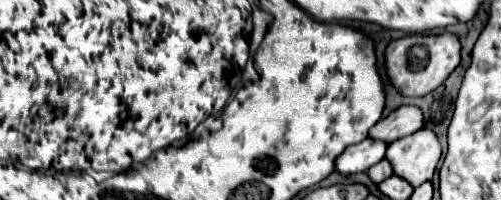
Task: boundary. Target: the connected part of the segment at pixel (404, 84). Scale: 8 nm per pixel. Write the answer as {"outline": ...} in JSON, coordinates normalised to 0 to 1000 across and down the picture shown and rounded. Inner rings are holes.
{"outline":[[[904,165],[808,175],[768,245],[768,365],[804,485],[840,485],[872,445],[920,305],[920,225]]]}

